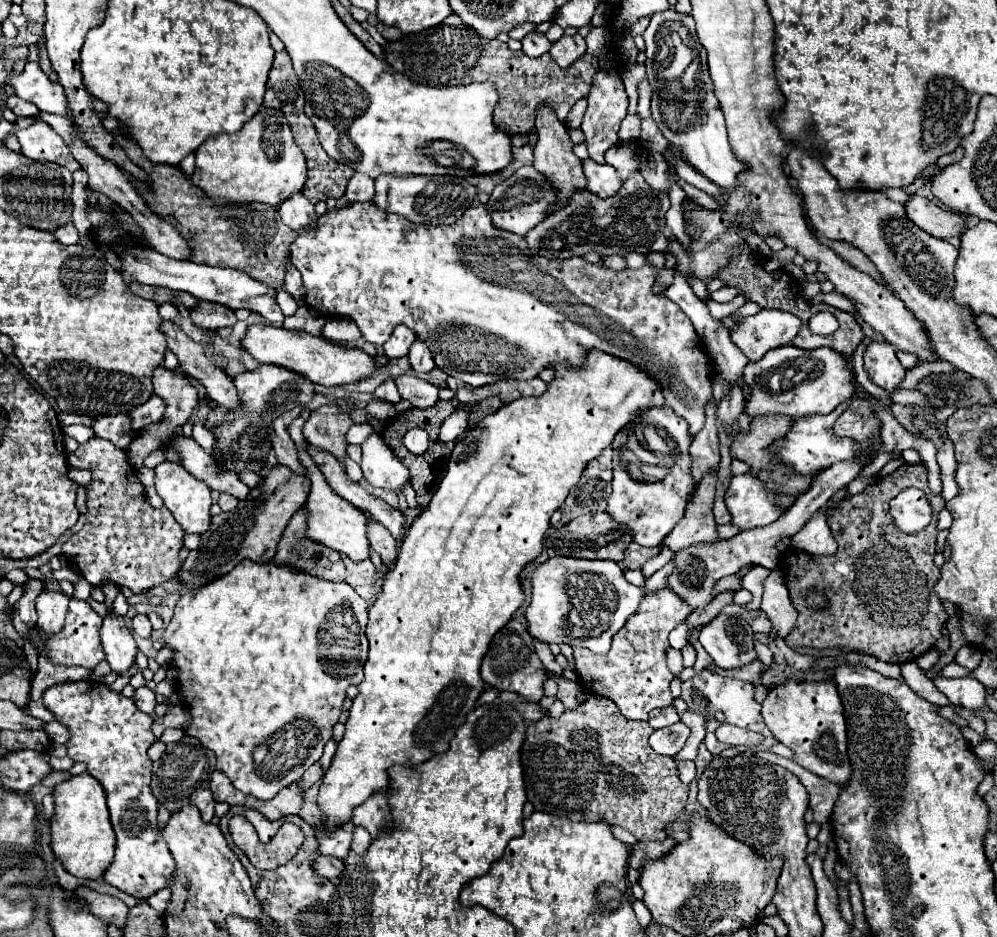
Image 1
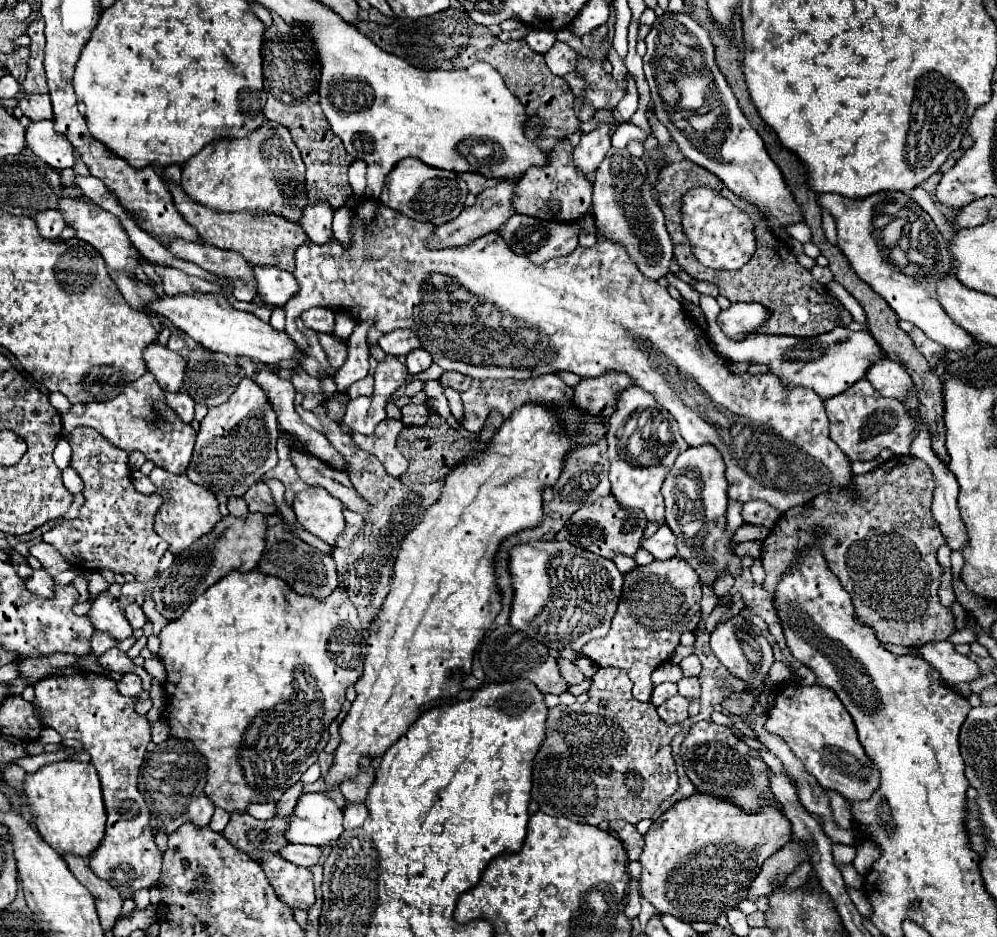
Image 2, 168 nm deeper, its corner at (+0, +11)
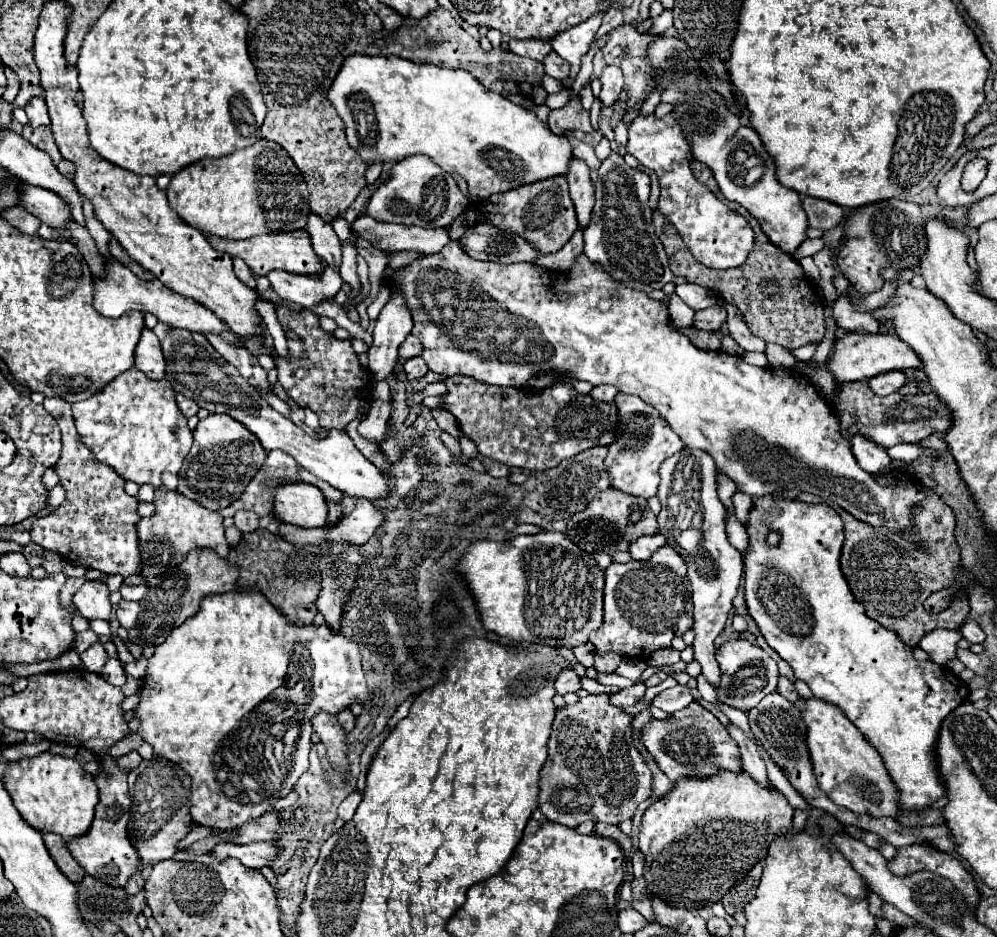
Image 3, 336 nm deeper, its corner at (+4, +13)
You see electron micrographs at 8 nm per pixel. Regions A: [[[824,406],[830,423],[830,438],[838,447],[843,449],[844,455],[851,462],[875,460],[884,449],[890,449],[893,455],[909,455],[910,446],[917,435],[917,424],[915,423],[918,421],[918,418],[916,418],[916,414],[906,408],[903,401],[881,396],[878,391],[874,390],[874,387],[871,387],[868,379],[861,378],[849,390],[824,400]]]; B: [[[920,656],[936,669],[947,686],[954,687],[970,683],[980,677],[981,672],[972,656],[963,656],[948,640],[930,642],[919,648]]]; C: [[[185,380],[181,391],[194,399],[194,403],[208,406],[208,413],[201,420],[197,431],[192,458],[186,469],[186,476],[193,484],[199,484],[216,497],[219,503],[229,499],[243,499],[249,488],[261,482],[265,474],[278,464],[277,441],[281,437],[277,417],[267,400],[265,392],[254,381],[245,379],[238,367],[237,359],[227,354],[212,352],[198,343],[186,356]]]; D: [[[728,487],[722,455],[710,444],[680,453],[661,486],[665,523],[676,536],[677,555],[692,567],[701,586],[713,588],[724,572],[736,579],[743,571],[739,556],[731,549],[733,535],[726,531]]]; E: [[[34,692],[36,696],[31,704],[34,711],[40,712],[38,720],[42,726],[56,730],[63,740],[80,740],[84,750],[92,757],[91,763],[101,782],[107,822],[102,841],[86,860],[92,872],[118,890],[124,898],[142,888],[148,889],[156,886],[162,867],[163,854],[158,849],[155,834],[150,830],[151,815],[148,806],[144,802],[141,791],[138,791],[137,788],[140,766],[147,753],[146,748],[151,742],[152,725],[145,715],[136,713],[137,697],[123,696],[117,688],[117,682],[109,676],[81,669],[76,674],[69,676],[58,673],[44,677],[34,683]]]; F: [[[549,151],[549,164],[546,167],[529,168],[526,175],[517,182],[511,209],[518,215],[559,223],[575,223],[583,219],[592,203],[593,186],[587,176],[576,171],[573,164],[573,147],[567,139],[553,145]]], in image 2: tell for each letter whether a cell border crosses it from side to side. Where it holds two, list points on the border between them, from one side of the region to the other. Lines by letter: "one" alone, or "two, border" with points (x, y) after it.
A: one
B: one
C: two, border (243, 376), (233, 393), (223, 403), (208, 408)
D: one
E: one
F: one

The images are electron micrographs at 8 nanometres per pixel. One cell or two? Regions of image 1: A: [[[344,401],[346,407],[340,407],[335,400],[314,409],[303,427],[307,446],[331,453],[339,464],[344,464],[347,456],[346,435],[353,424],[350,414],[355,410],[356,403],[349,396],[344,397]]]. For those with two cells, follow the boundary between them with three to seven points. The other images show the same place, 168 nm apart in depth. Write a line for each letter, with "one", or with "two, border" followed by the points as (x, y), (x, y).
A: one

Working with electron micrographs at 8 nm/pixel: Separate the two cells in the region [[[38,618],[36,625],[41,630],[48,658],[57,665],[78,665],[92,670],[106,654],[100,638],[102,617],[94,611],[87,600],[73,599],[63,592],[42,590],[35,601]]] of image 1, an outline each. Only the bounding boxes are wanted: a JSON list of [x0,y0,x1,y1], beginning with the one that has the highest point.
[[35,590,70,638],[43,598,106,670]]

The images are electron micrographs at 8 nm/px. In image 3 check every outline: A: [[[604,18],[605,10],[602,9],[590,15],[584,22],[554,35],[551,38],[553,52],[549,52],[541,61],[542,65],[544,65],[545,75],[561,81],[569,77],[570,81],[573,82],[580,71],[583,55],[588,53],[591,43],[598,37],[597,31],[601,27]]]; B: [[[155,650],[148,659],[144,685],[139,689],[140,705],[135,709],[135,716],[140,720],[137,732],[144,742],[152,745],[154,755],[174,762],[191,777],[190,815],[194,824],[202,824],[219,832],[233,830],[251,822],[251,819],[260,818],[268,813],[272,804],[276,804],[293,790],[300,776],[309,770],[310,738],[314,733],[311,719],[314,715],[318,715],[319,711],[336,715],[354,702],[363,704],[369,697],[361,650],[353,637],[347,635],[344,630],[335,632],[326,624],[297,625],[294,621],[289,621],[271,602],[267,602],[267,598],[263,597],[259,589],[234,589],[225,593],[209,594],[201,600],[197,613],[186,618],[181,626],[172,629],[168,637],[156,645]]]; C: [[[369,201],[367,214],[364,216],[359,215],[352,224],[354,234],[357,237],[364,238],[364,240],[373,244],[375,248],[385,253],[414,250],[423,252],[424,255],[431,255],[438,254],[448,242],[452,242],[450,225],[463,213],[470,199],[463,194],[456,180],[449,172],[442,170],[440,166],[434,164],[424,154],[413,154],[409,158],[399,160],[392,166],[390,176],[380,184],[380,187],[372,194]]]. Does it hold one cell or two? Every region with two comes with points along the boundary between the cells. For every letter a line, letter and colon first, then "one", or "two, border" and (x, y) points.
A: two, border (553, 51), (561, 55), (569, 64), (569, 76)
B: one
C: two, border (366, 215), (383, 222), (427, 228), (449, 226)

